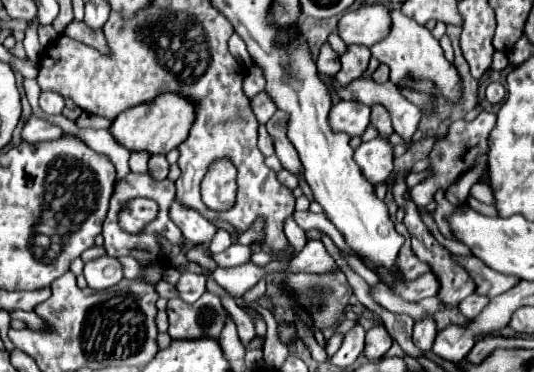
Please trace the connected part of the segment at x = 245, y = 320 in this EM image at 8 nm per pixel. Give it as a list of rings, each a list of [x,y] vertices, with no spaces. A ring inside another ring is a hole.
[[[211,277],[207,279],[206,288],[220,297],[223,307],[229,311],[236,323],[241,342],[244,346],[247,346],[247,343],[257,336],[252,318],[240,309],[229,293],[222,289]]]

